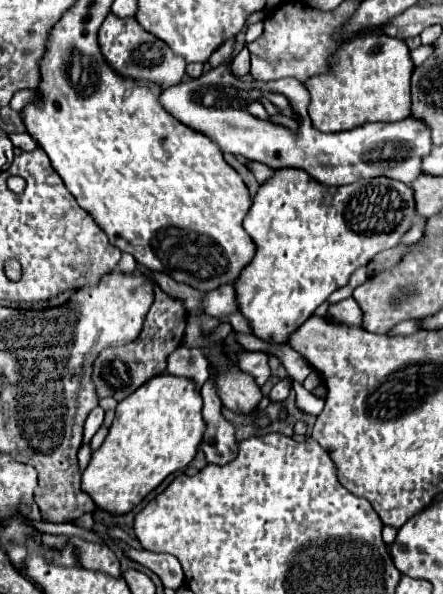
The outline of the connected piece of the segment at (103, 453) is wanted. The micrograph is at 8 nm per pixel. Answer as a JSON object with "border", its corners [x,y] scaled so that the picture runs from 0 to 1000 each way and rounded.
{"border":[[[377,628],[368,635],[350,635],[350,641],[332,641],[332,648],[318,648],[305,662],[296,662],[296,668],[278,672],[264,682],[264,699],[255,715],[246,719],[246,732],[210,763],[183,803],[183,820],[210,840],[219,857],[255,867],[282,867],[300,860],[327,840],[327,833],[336,833],[377,800],[422,786],[427,776],[440,769],[449,742],[458,736],[454,685],[458,675],[454,665],[440,658],[436,641]]]}

